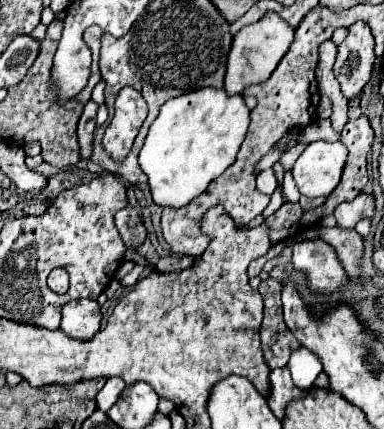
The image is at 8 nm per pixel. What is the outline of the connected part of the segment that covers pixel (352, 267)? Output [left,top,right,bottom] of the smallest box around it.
[320,226,362,280]

